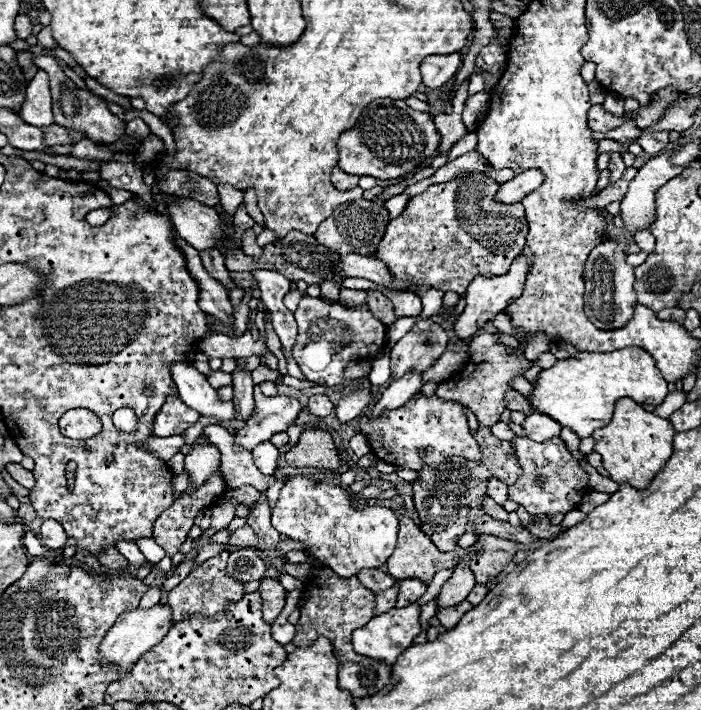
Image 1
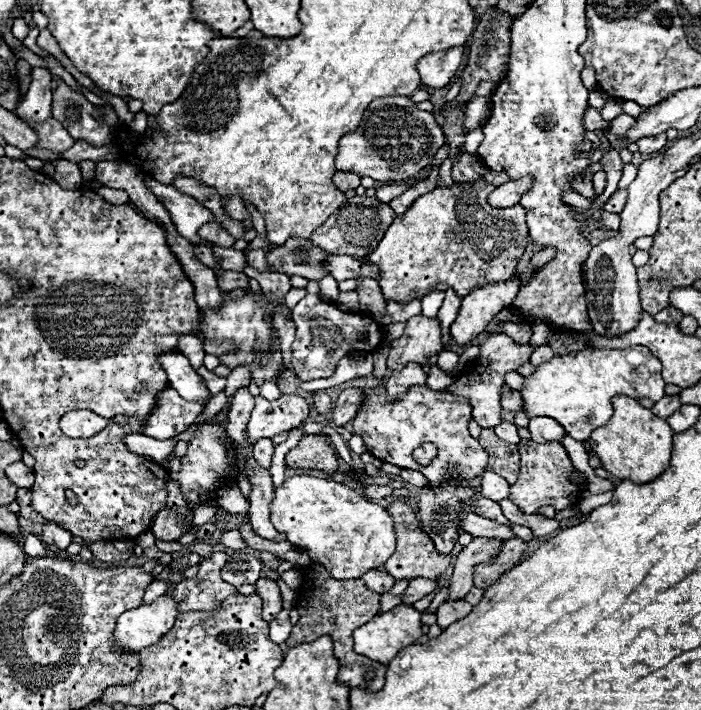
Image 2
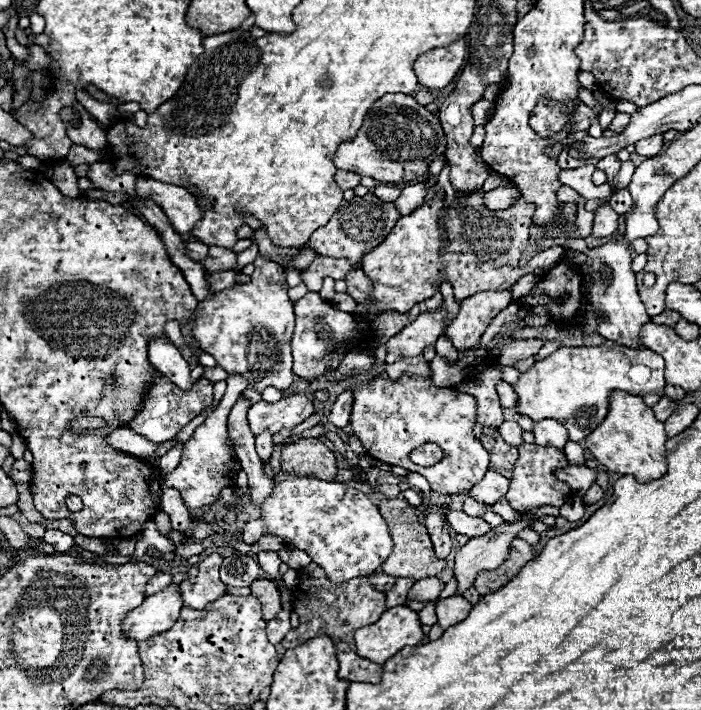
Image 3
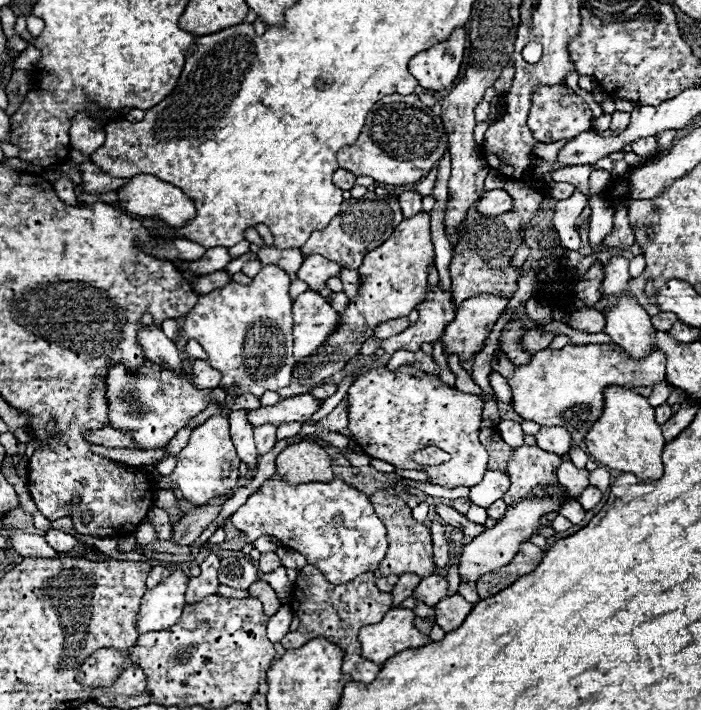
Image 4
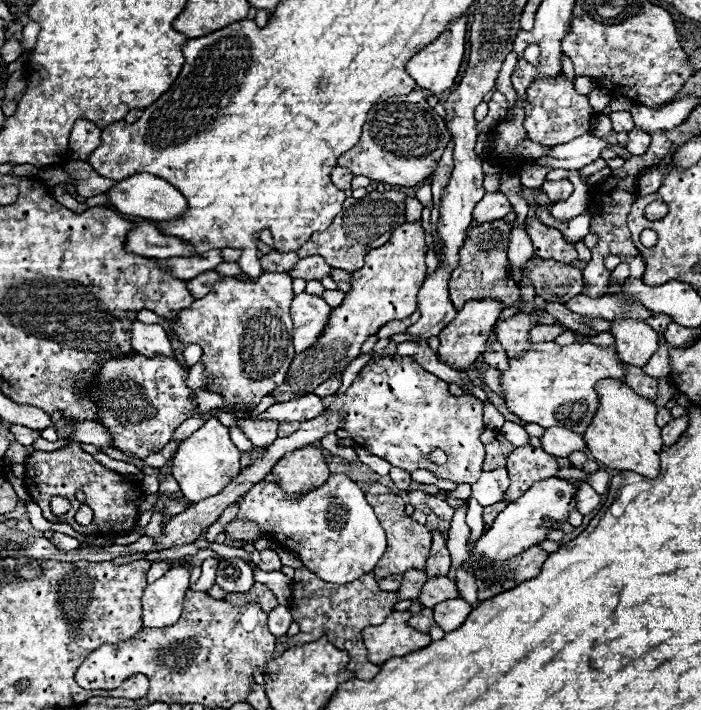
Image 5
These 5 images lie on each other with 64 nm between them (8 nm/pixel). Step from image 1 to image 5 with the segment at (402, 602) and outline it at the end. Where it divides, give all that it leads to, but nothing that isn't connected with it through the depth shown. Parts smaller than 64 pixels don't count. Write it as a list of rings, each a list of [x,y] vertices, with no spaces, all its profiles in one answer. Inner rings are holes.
[[[436,576],[436,578],[428,578],[426,584],[420,590],[418,602],[432,608],[442,600],[452,600],[458,598],[458,588],[454,582],[450,582],[446,576]]]

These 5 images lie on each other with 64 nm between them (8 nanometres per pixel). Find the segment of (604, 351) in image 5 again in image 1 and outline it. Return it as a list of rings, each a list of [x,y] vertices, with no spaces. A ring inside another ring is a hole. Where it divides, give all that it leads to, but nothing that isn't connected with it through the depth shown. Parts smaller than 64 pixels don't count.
[[[628,346],[614,352],[578,352],[568,360],[558,360],[552,368],[542,370],[530,402],[536,410],[568,426],[580,438],[586,438],[612,420],[616,400],[626,396],[638,404],[658,406],[666,394],[668,382],[656,368],[654,358],[638,346]]]

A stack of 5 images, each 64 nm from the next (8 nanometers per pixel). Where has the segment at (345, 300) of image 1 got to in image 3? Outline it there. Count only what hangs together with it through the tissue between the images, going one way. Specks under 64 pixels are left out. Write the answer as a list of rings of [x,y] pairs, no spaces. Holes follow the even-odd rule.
[[[336,294],[334,296],[334,300],[332,300],[332,304],[338,308],[338,310],[342,310],[342,312],[352,312],[354,308],[356,308],[356,300],[350,296],[350,294]]]

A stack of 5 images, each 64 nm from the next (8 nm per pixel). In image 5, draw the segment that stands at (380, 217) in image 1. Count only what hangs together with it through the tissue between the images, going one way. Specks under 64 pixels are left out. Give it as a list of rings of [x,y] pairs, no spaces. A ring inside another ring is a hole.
[[[390,190],[390,192],[368,192],[362,200],[356,198],[346,198],[342,212],[334,218],[332,226],[328,226],[328,230],[312,234],[310,240],[298,250],[300,258],[306,256],[322,256],[326,258],[326,262],[334,268],[342,268],[346,272],[354,272],[360,266],[364,266],[364,256],[368,254],[368,250],[380,248],[384,242],[388,242],[388,238],[392,236],[392,230],[396,230],[396,226],[400,226],[406,218],[404,218],[404,198],[406,194]]]

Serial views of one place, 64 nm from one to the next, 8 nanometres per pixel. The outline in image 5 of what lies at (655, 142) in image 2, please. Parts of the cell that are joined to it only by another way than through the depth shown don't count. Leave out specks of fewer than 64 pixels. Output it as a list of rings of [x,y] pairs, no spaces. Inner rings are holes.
[[[628,132],[626,148],[628,148],[628,152],[630,152],[630,154],[640,156],[640,154],[646,154],[646,152],[648,152],[650,142],[652,142],[652,136],[650,136],[650,134],[642,134],[642,132]]]

